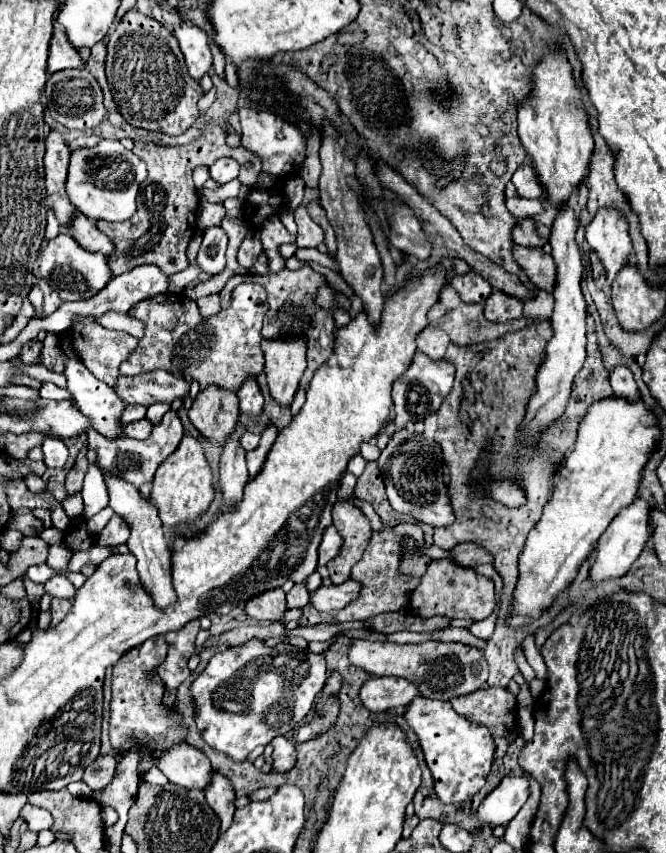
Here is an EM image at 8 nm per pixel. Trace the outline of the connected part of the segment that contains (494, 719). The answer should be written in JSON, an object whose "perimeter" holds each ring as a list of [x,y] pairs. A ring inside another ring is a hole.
{"perimeter":[[[481,688],[479,692],[453,698],[451,706],[463,718],[491,730],[495,760],[501,760],[509,744],[519,736],[517,700],[505,688]]]}

